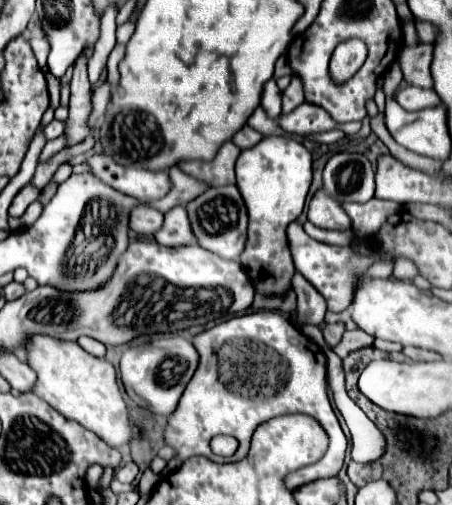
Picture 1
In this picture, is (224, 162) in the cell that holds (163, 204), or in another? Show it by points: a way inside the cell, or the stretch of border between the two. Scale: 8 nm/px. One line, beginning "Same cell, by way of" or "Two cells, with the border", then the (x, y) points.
Two cells, with the border (178, 166), (181, 171), (192, 175), (195, 179), (205, 181), (210, 187)

